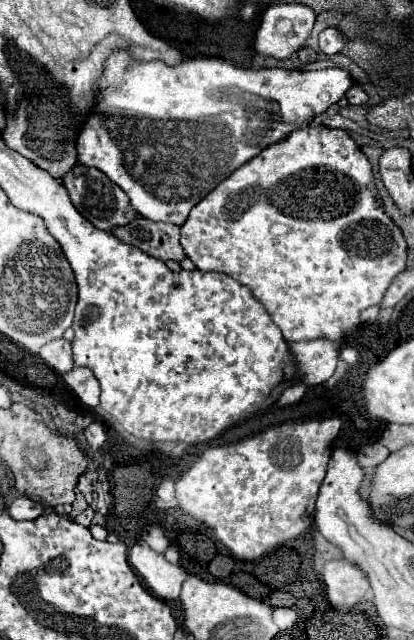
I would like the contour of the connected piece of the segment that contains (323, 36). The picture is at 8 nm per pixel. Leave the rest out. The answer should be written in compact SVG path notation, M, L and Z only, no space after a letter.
M327 26L319 34L319 46L321 46L321 52L325 52L325 54L337 54L347 44L349 44L349 38L343 32L339 32L335 26Z

